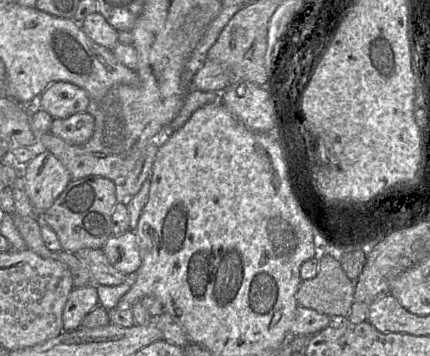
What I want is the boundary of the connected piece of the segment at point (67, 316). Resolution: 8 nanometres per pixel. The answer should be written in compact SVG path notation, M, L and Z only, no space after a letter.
M95 284L81 288L73 286L62 315L64 331L74 331L81 327L86 315L99 305L96 286Z

